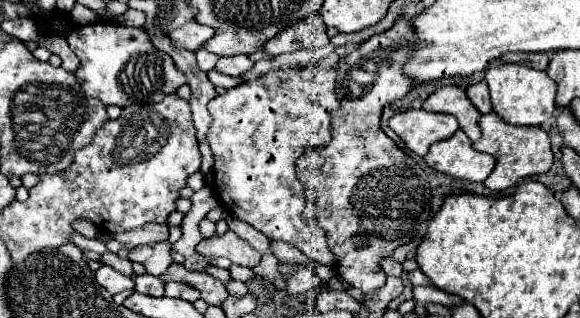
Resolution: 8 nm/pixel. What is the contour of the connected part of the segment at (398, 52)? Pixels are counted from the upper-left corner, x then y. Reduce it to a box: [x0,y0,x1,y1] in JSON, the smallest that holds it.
[296,17,430,293]

